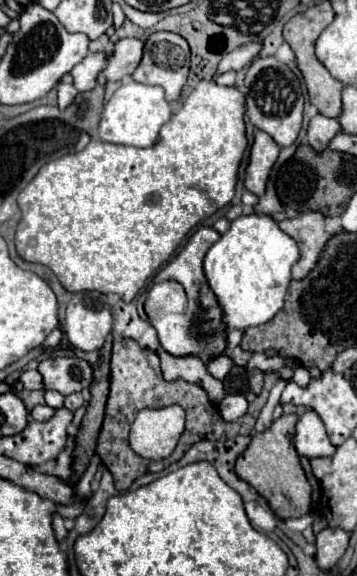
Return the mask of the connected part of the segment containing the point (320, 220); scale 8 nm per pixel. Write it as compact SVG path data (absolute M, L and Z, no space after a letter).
M307 211L293 219L279 221L279 229L293 237L299 245L301 257L293 265L293 279L303 279L315 267L325 241L331 237L325 233L325 217L321 213Z

